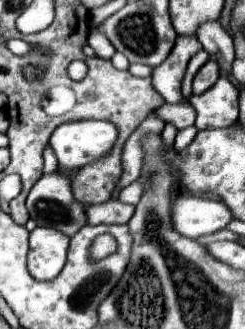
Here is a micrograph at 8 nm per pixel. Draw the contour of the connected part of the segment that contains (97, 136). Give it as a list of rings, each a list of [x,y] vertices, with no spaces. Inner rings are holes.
[[[80,120],[58,126],[50,138],[50,146],[58,156],[60,168],[72,172],[108,156],[116,140],[118,130],[112,122]]]

